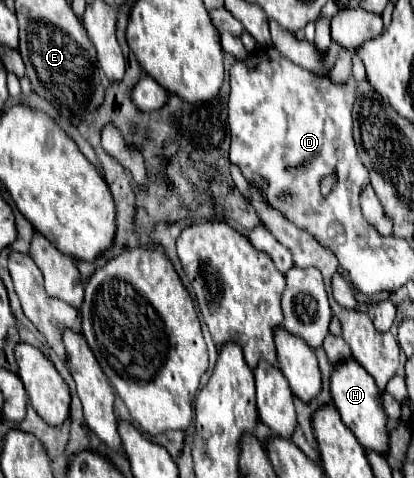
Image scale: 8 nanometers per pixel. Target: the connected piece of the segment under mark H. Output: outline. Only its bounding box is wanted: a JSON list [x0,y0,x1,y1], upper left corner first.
[331,359,389,455]

